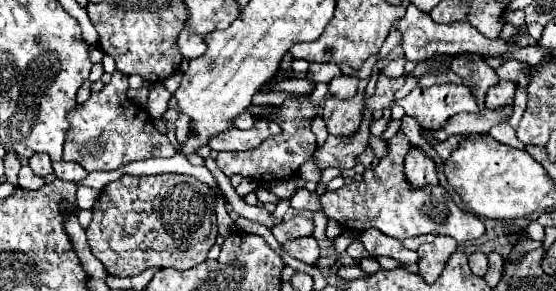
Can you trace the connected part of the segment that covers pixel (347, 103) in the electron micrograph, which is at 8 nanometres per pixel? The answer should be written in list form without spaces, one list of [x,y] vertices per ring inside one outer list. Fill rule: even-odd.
[[[359,90],[351,100],[339,100],[329,96],[323,106],[323,120],[327,122],[329,134],[351,136],[357,132],[365,110],[365,92]]]

